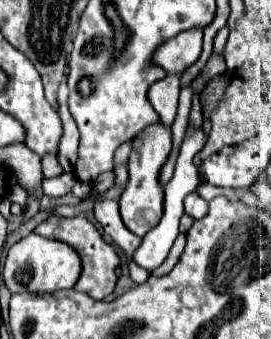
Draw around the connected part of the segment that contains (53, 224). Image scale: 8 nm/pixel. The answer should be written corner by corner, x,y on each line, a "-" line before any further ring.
50,216
40,226
34,228
34,234
44,236
44,238
52,238
52,240
60,240
60,242
68,244
70,248
76,248
76,252
82,260
82,272
80,272
80,278
78,278
74,290
86,292
88,296
92,296
96,300
104,300
108,294
114,292
114,286
116,286
116,280
118,280
116,268
120,264
118,254
110,244
104,242
104,238
96,230
96,226
86,216
74,216
74,218

